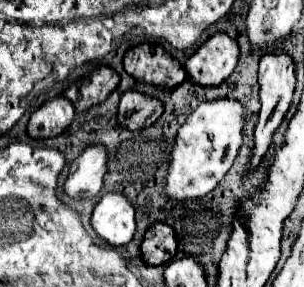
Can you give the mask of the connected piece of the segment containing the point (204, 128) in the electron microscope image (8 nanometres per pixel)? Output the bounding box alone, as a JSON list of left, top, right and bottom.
[164,99,246,201]

